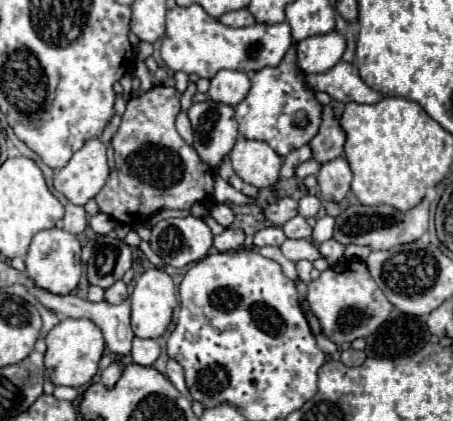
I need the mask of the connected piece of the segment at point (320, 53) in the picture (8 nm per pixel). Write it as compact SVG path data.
M336 31L314 35L296 43L298 67L304 73L324 73L332 69L346 49L346 41Z

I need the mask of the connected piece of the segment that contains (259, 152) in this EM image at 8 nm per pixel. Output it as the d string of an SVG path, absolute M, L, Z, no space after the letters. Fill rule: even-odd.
M238 139L230 151L230 163L240 179L258 189L272 187L280 179L282 159L264 141Z

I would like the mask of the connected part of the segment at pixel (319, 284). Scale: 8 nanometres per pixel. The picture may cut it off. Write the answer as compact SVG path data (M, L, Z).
M340 261L322 271L316 281L308 283L308 307L318 317L322 333L336 345L370 337L390 315L392 305L378 289L362 261Z

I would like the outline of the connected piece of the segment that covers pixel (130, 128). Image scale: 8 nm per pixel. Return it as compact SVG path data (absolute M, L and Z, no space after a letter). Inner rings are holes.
M156 85L140 97L134 97L126 105L126 113L122 115L122 123L112 137L114 149L114 171L110 173L106 185L94 197L100 211L110 215L114 221L124 225L142 225L160 209L190 209L194 203L208 201L212 197L214 173L212 169L200 161L198 153L178 135L174 127L174 119L180 111L180 93L174 87Z

